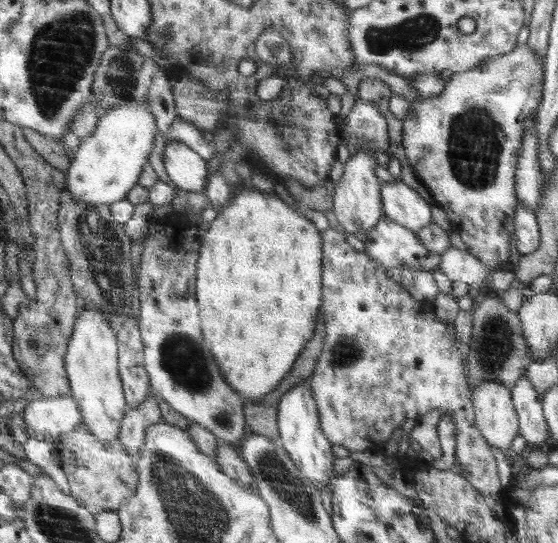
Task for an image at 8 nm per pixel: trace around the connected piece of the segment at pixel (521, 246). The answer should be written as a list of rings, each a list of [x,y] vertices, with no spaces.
[[[521,203],[516,212],[515,234],[518,251],[521,254],[534,253],[539,248],[540,232],[535,210],[530,209],[525,203]]]

